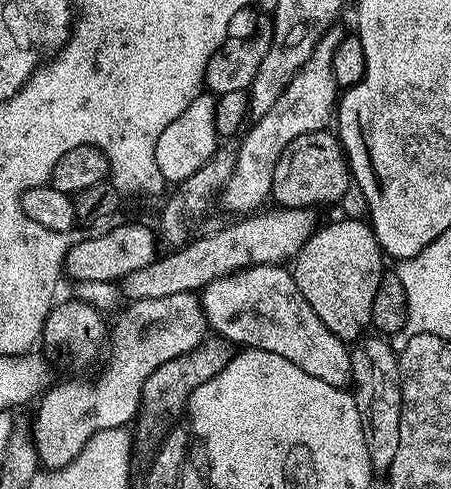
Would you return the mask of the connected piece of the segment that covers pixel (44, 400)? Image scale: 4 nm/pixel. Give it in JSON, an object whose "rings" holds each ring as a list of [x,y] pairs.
{"rings":[[[194,291],[127,304],[118,318],[118,326],[115,329],[113,326],[109,342],[110,362],[103,367],[102,374],[95,381],[57,382],[39,400],[40,407],[30,434],[38,460],[47,470],[66,466],[86,446],[88,439],[100,431],[129,426],[142,407],[142,392],[148,375],[168,363],[168,359],[192,351],[208,336],[202,299]]]}

